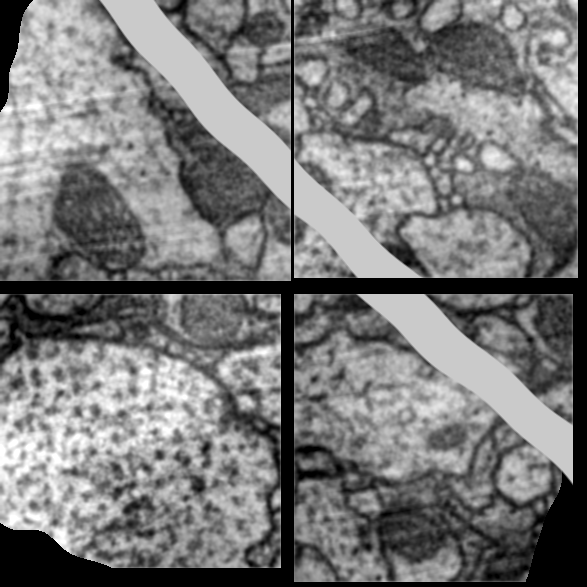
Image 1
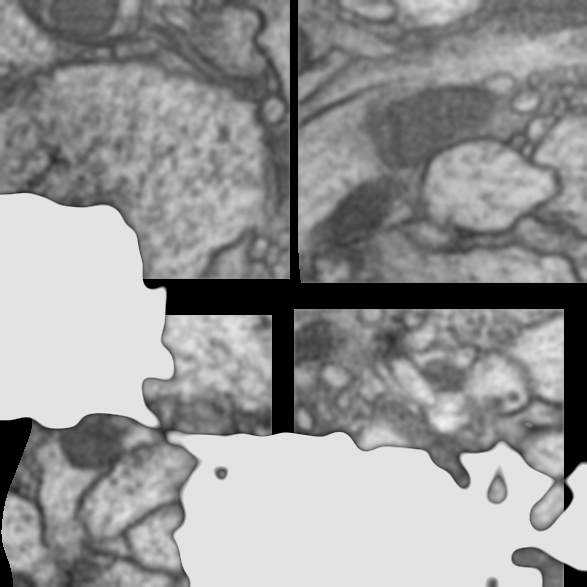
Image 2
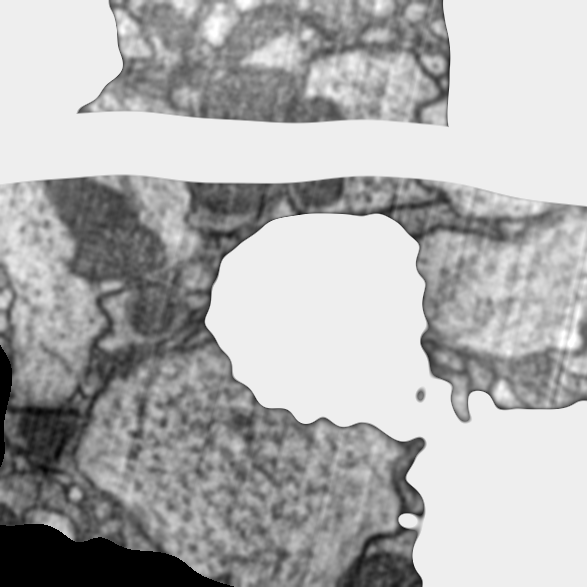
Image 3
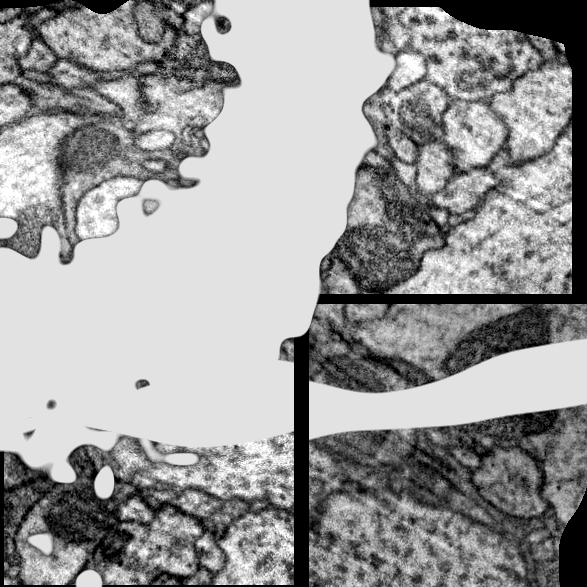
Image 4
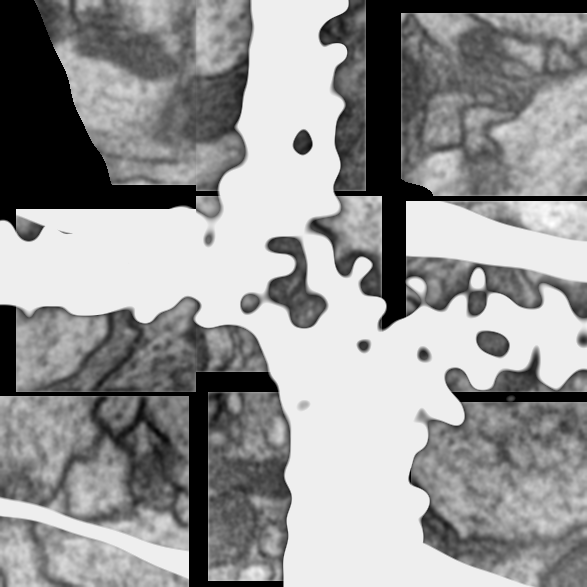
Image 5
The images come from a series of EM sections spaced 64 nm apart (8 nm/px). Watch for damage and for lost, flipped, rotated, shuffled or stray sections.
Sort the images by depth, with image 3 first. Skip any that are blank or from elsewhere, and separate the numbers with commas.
3, 5, 2, 1, 4

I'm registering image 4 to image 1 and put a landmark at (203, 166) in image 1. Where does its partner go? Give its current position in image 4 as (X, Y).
(403, 253)

